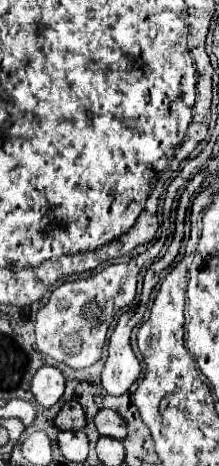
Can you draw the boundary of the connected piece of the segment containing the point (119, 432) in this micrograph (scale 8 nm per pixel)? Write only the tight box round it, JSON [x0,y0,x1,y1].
[95,409,127,439]

